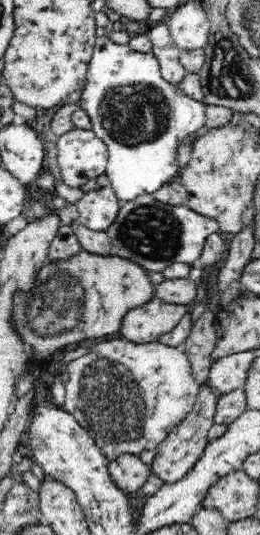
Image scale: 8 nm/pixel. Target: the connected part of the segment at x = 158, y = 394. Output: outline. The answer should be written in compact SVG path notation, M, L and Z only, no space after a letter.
M122 337L95 343L83 357L66 365L64 411L69 413L95 440L109 461L123 454L139 454L157 449L192 411L199 386L190 360L179 349L159 342L137 344Z

